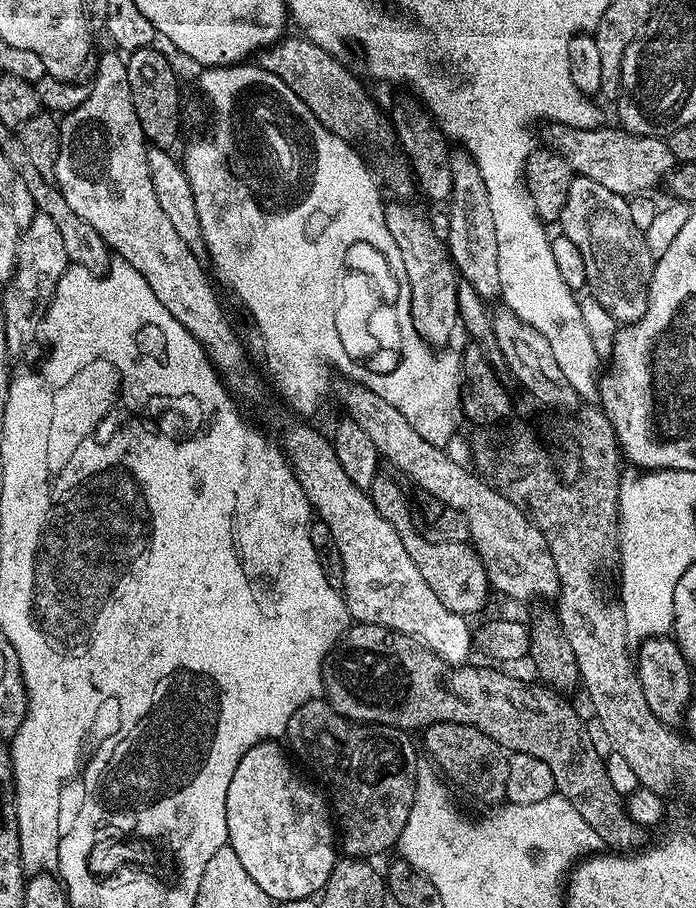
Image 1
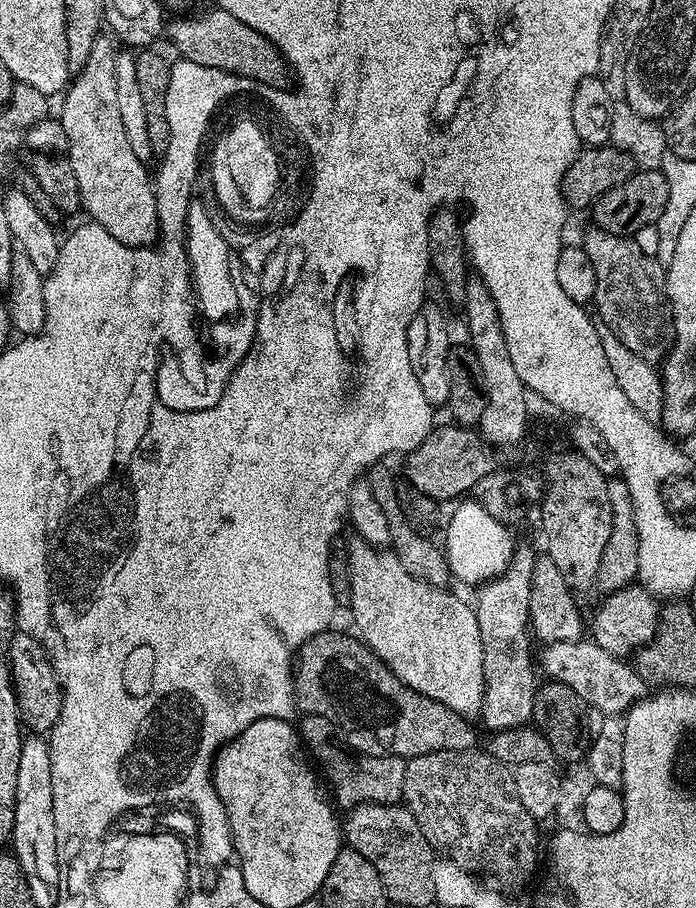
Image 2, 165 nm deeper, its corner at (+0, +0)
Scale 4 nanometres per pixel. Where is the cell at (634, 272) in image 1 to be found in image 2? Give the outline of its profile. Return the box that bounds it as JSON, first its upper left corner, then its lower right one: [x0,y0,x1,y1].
[582,226,670,365]

